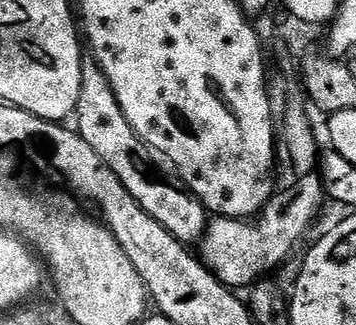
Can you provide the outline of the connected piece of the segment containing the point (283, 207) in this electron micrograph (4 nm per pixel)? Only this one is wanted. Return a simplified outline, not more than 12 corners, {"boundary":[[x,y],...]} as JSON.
{"boundary":[[303,175],[253,221],[214,217],[200,239],[209,274],[253,288],[289,257],[324,203]]}

